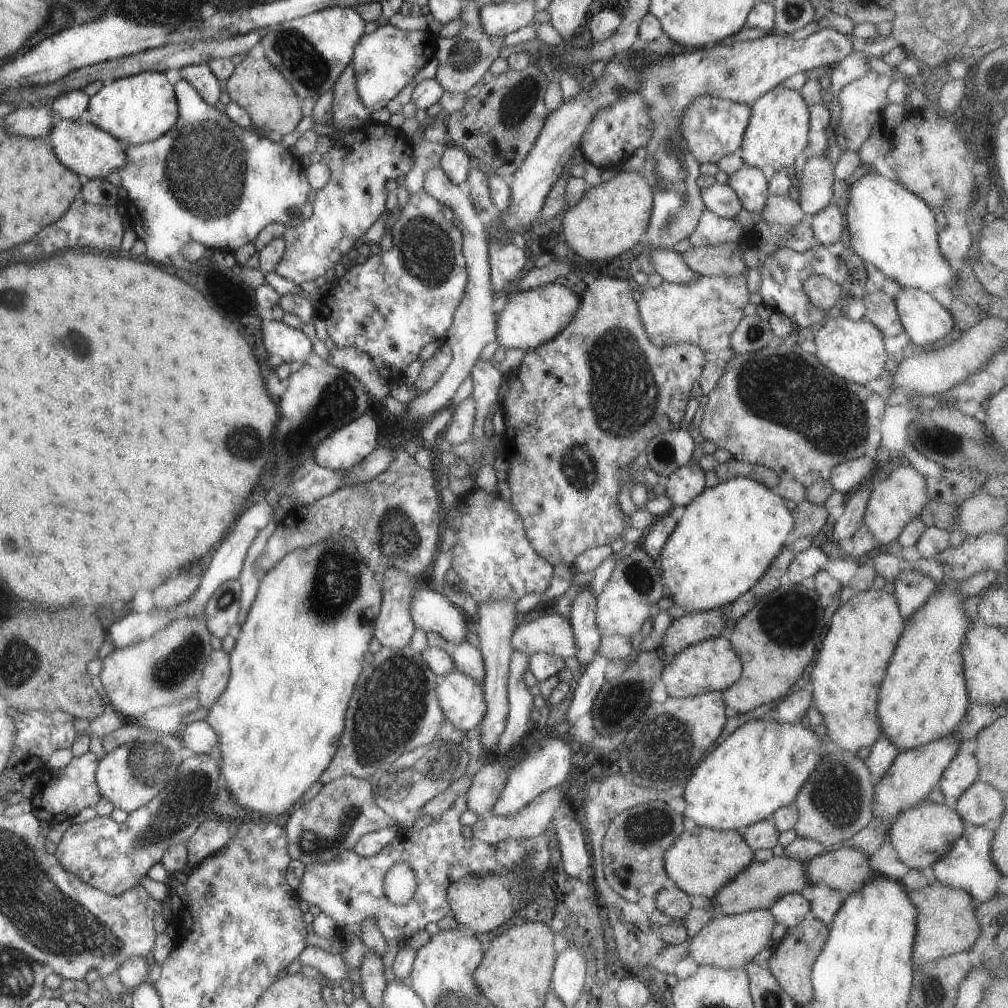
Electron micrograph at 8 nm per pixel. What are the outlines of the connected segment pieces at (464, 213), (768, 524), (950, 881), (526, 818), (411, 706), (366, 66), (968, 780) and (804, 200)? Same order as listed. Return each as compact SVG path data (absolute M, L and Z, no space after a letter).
M439 166L429 169L425 172L422 188L429 196L432 196L437 202L444 204L453 215L453 224L460 230L461 235L461 254L465 261L465 270L467 282L460 298L459 304L452 316L452 323L446 330L444 342L449 346L452 352L451 362L445 368L439 380L428 388L424 393L417 395L405 406L404 418L406 425L404 426L401 436L400 446L407 453L413 456L418 449L415 447L415 431L420 426L425 425L439 410L450 406L450 400L455 394L457 387L465 377L470 374L471 367L479 357L479 352L485 344L495 340L496 313L493 312L491 304L497 292L492 291L489 278L488 263L488 232L486 225L477 217L477 210L464 187L453 184L440 169Z
M733 477L721 481L716 486L704 488L687 506L683 515L677 521L673 532L668 536L663 548L660 550L660 555L657 558L659 565L657 566L662 582L663 596L671 598L679 608L685 610L685 614L702 610L713 610L717 607L730 605L735 599L738 599L744 592L747 592L760 578L761 575L769 568L772 560L777 556L777 553L787 545L789 540L789 532L793 528L792 512L783 505L783 499L777 496L770 488L764 484L759 484L756 480L751 480L747 477Z
M964 823L959 838L930 866L936 883L952 889L963 889L976 905L993 898L997 894L997 882L1001 880L1001 874L990 859L992 833L983 826Z
M551 787L514 813L477 818L471 826L472 837L484 843L536 837L550 826L562 798L563 790Z
M380 646L379 650L372 655L373 660L369 664L363 663L363 672L357 678L353 696L347 706L343 732L339 737L337 750L327 764L327 768L324 768L325 770L343 770L343 775L356 779L366 779L378 767L387 767L405 751L431 742L439 730L439 725L445 721L434 691L438 678L430 668L427 668L418 652L408 646L400 649Z
M387 23L378 26L371 34L363 34L353 47L350 65L354 70L354 79L358 99L369 112L380 110L387 106L387 102L393 98L405 84L409 84L415 73L434 58L437 32L434 27L425 30L404 31Z
M974 739L961 741L955 756L946 764L936 784L945 796L957 799L978 780L978 762L973 754L974 748Z
M822 151L821 154L811 155L796 179L799 194L797 204L807 218L825 208L831 200L834 164L827 159L825 153Z

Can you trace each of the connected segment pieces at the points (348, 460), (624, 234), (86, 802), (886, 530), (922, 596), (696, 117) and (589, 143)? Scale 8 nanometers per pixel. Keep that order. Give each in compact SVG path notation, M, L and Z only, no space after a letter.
M363 413L317 443L312 453L313 462L333 472L344 471L377 446L379 431L373 416Z
M623 170L608 174L563 212L563 241L577 256L589 262L615 258L640 245L640 236L647 226L652 202L652 190L638 171Z
M87 751L78 757L73 757L65 766L58 769L46 770L39 776L34 792L31 796L31 812L34 817L47 824L63 822L75 816L79 810L87 806L94 807L99 802L100 792L94 781L94 772L99 762L93 752Z
M897 465L882 479L873 484L867 499L862 522L870 535L878 542L878 547L889 544L910 521L917 518L921 509L927 504L925 479L911 465Z
M911 569L899 572L892 583L892 595L903 620L911 616L936 588L936 584L922 572Z
M699 95L683 109L680 135L686 140L690 155L698 162L715 164L722 156L740 148L740 142L750 117L750 105L734 103L709 95Z
M637 91L624 93L616 103L609 105L609 108L596 112L581 135L578 147L585 161L606 172L609 168L619 168L619 165L623 164L636 148L646 146L651 132L652 122L648 106L641 95Z

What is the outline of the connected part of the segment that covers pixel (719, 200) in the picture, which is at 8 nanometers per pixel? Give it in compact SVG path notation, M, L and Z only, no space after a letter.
M714 183L700 192L705 209L724 219L733 219L741 210L737 195L727 184Z

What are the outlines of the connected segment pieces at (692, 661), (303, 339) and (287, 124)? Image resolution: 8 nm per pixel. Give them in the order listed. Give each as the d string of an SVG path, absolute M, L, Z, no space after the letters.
M728 631L690 644L678 652L660 672L660 679L668 697L690 697L709 691L722 691L731 686L741 674L742 666L731 648Z
M271 319L260 324L263 348L267 354L279 356L282 362L304 361L310 353L312 341L301 331L281 320Z
M245 55L225 79L225 92L231 102L245 109L249 115L250 124L257 128L262 127L267 132L273 130L283 136L294 130L303 117L300 109L301 104L299 104L297 95L293 92L289 82L265 58L251 60Z

